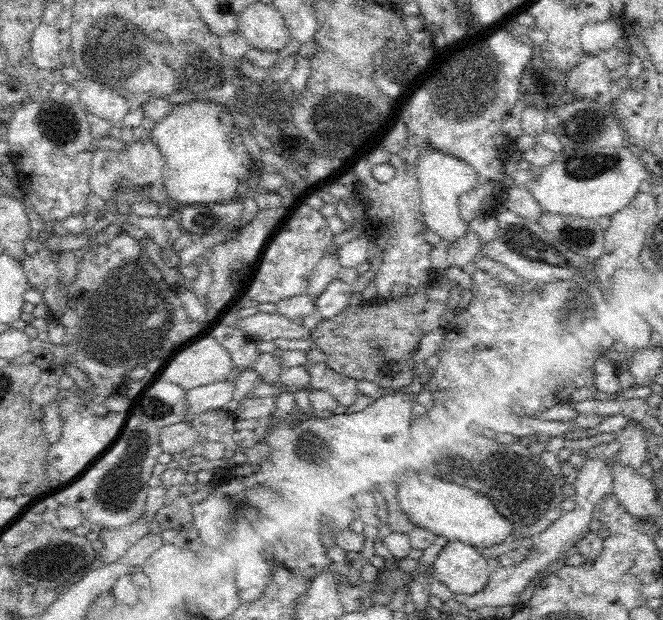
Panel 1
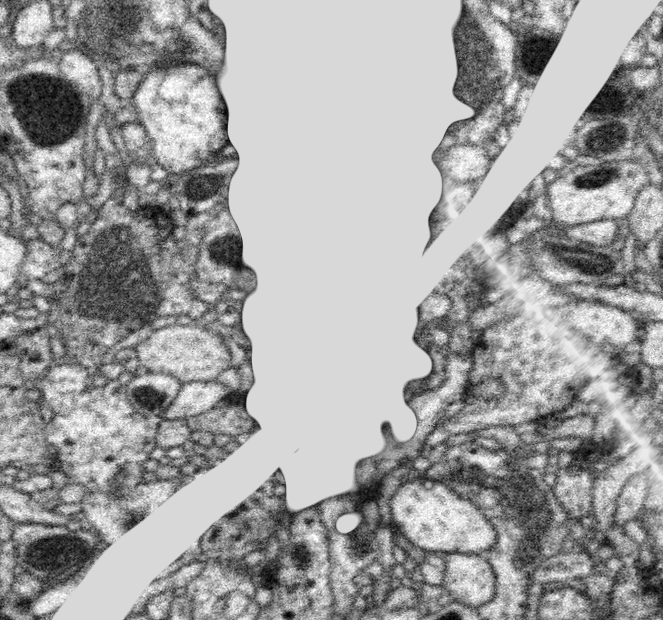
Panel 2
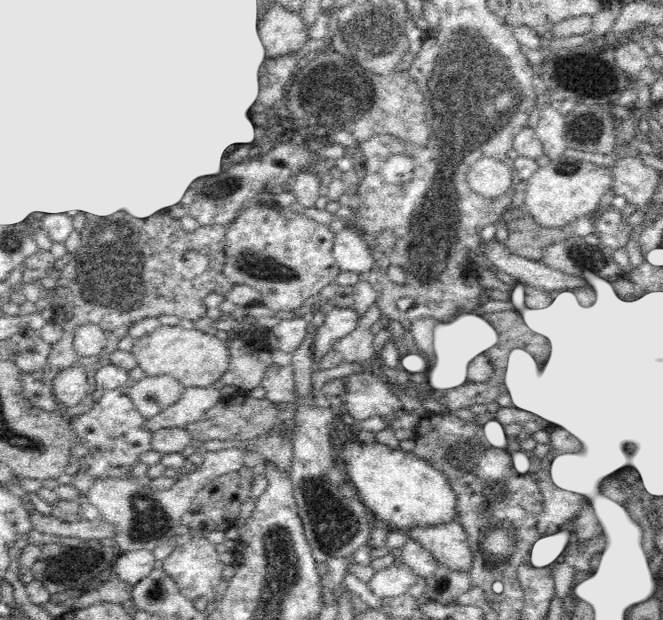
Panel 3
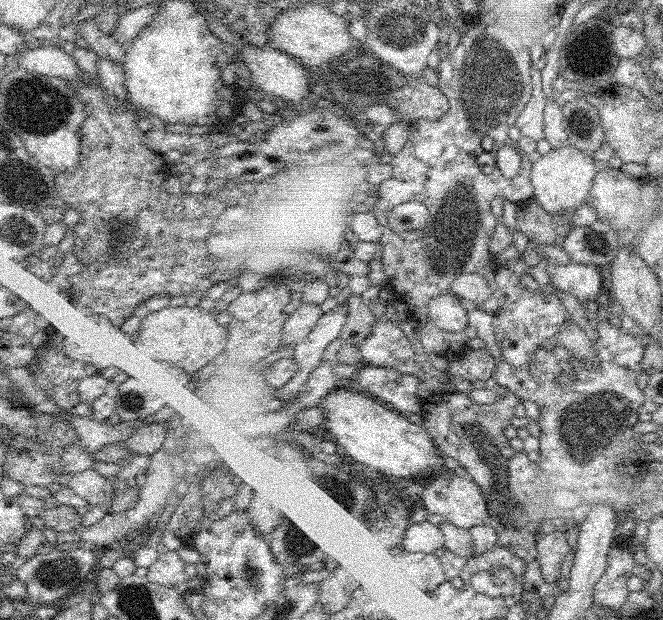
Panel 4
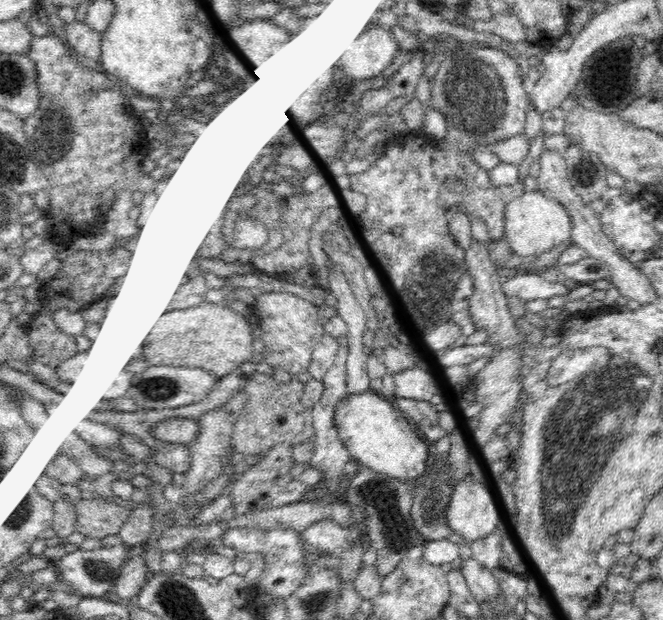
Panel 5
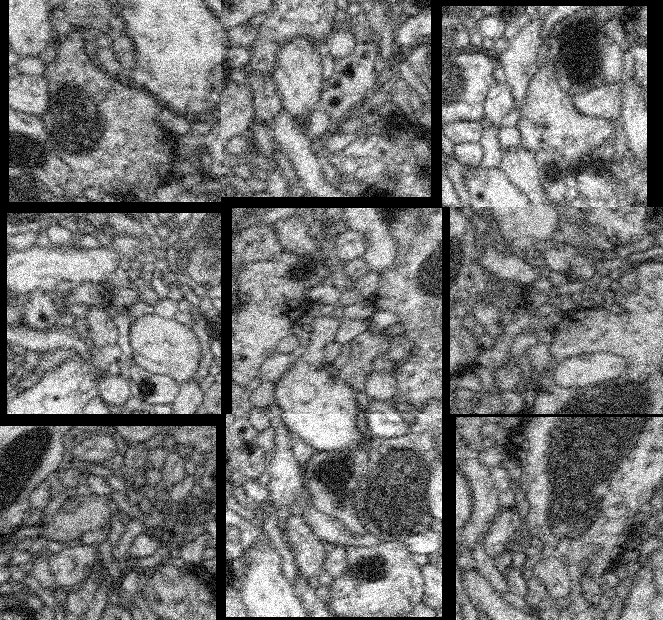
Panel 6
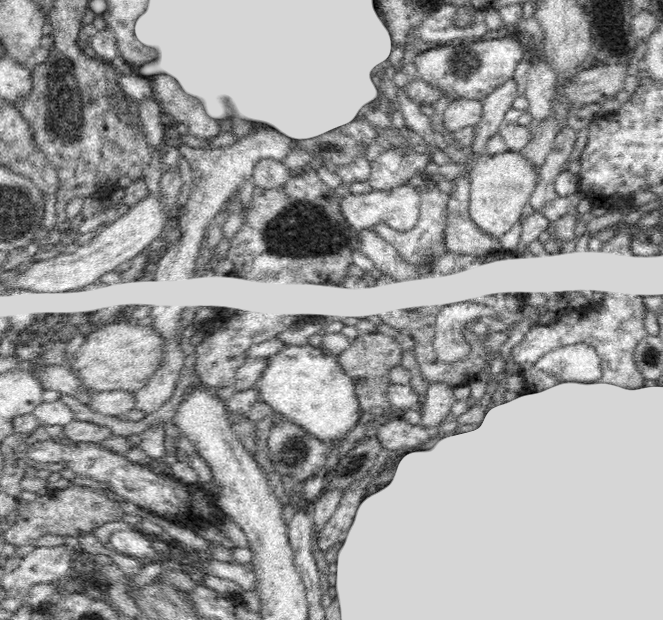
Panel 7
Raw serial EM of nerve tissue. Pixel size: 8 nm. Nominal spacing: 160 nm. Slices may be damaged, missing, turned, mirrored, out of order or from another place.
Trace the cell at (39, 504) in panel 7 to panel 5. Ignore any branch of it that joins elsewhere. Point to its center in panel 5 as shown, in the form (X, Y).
(97, 519)

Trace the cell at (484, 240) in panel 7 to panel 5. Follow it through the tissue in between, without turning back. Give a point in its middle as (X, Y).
(527, 285)

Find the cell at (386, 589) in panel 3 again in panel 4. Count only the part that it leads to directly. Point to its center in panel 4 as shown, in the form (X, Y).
(425, 538)

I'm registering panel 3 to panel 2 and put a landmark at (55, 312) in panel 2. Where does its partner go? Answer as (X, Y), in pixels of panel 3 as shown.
(58, 314)

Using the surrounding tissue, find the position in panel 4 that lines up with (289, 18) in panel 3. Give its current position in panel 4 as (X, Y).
(307, 6)

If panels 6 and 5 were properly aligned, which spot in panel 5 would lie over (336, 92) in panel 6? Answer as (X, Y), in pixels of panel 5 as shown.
(345, 108)

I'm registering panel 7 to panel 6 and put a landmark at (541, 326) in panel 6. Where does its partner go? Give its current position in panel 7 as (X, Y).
(529, 332)

